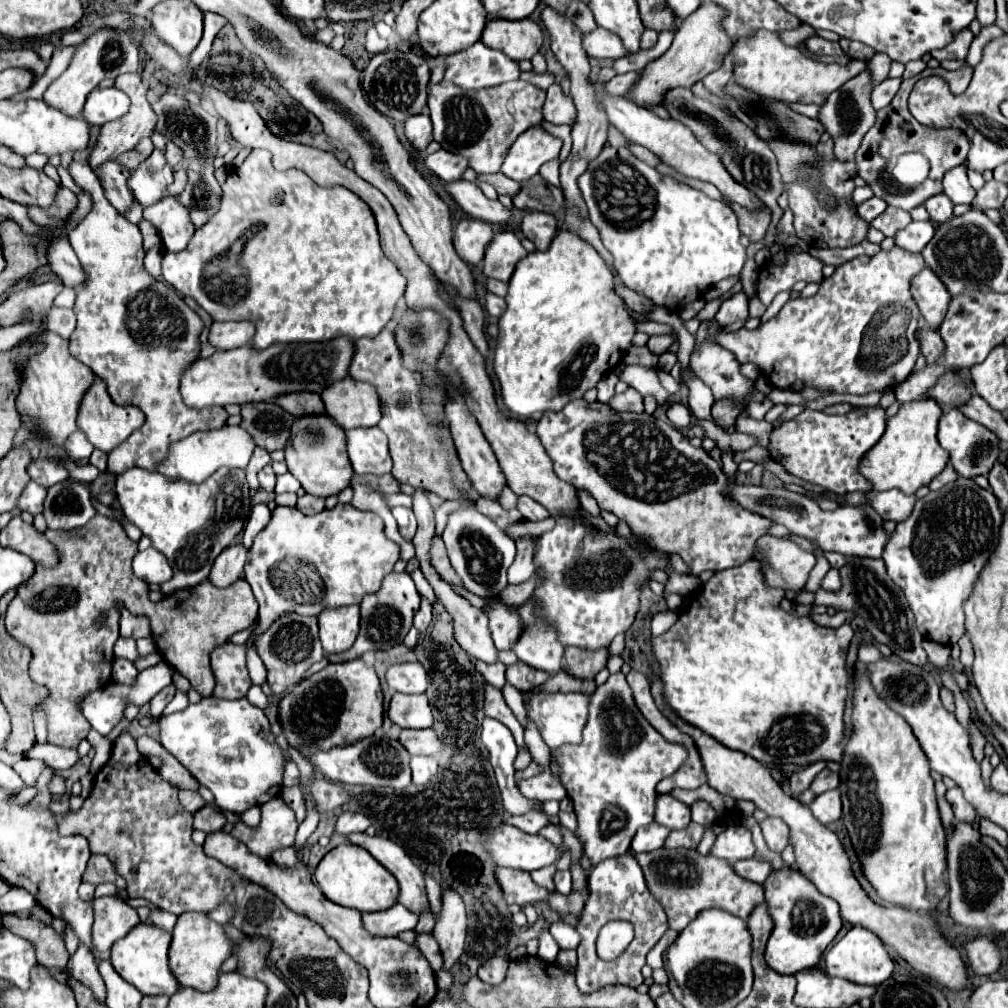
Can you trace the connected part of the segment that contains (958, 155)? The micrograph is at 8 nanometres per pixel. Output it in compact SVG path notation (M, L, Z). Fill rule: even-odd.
M965 64L963 68L955 70L955 72L949 72L945 68L925 68L919 76L915 78L909 78L909 80L903 80L901 82L901 88L897 92L897 96L893 98L893 102L881 110L877 110L877 122L875 126L865 134L859 150L857 150L857 176L861 176L867 186L873 190L873 194L881 200L885 200L889 206L897 206L901 210L907 210L911 212L913 208L921 206L925 200L929 200L931 196L935 194L941 194L943 192L943 176L947 170L963 164L967 160L967 152L969 152L969 140L967 136L963 136L963 132L957 132L953 128L947 128L947 130L935 130L935 128L927 128L923 124L919 124L909 108L907 108L907 98L915 86L915 82L919 78L927 78L927 76L941 76L951 92L955 94L961 94L965 92L965 88L969 86L971 78L973 78L973 68L969 64ZM907 152L921 152L929 164L931 164L931 170L929 170L929 176L917 184L917 186L901 186L893 176L891 176L891 170L889 166L895 166L897 164L897 158L901 154L907 154Z

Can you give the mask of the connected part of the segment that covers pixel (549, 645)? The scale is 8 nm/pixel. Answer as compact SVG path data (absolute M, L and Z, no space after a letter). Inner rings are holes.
M533 598L525 600L521 606L515 606L515 612L523 622L523 632L511 650L525 664L555 674L563 666L565 652L565 646L557 638L557 630L543 624L543 620L535 616L537 602Z

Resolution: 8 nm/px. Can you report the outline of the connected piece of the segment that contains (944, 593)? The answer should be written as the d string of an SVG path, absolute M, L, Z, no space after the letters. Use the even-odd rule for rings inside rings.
M957 478L941 490L929 492L925 498L917 500L911 518L897 524L881 558L887 566L889 578L903 590L923 638L953 646L965 634L963 600L967 598L967 594L971 594L971 584L975 582L975 576L979 576L983 564L987 564L987 556L991 556L991 552L995 550L1001 522L1003 512L993 492L983 490L969 478Z

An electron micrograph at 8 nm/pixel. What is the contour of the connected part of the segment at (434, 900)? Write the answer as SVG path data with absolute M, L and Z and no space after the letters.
M423 874L425 876L425 890L427 890L427 896L429 896L429 902L433 906L433 912L439 912L439 904L441 904L441 886L439 882L435 882L429 874Z

